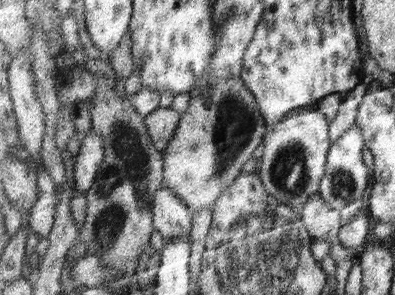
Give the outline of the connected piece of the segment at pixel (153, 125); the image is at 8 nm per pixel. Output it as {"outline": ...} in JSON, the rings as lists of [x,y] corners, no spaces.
{"outline":[[[170,107],[159,108],[152,114],[145,116],[148,132],[161,152],[164,152],[173,136],[176,135],[177,128],[180,127],[181,116],[181,113],[175,112]]]}

